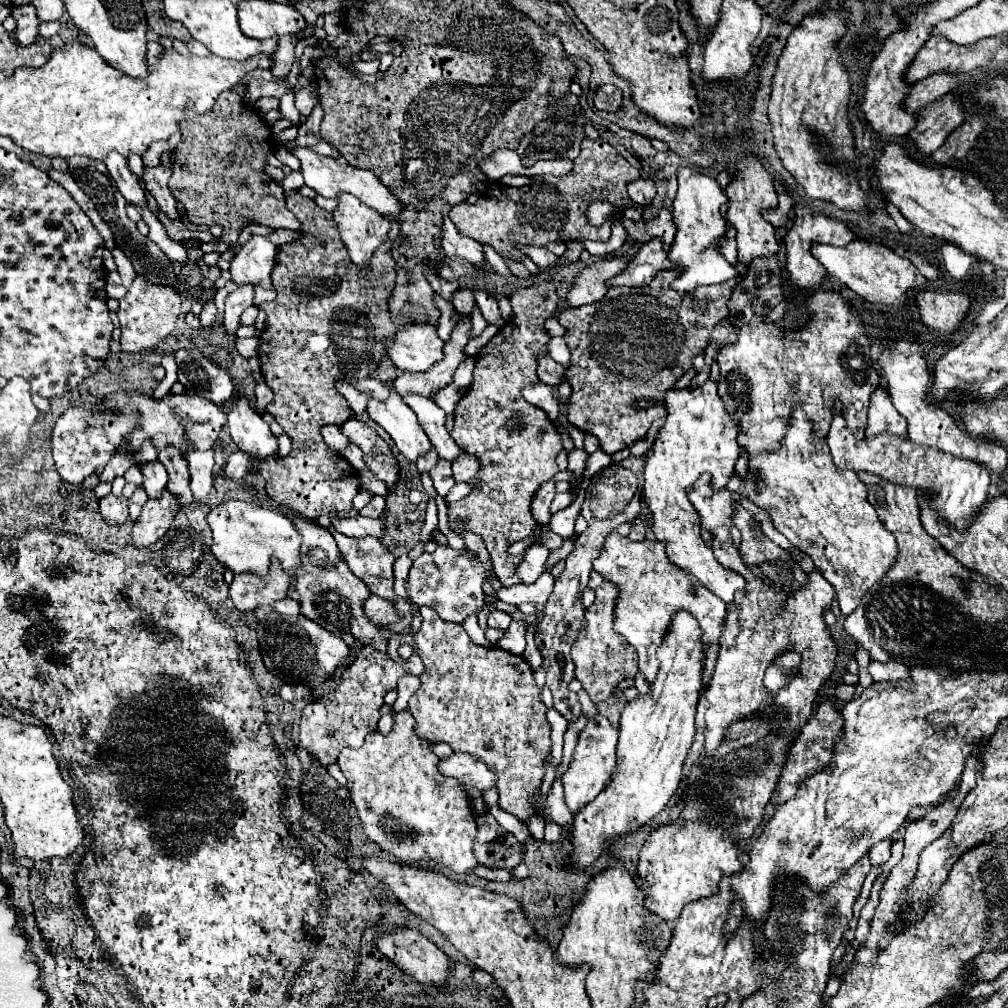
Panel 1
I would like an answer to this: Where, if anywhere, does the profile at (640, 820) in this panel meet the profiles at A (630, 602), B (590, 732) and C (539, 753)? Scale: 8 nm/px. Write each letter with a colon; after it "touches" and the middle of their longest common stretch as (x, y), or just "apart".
A: touches (666, 638)
B: touches (611, 774)
C: apart

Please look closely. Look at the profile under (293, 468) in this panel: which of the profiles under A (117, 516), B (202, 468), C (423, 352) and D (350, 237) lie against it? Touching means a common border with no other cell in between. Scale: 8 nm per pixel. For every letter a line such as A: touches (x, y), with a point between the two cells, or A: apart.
A: apart
B: apart
C: touches (390, 340)
D: touches (347, 248)

